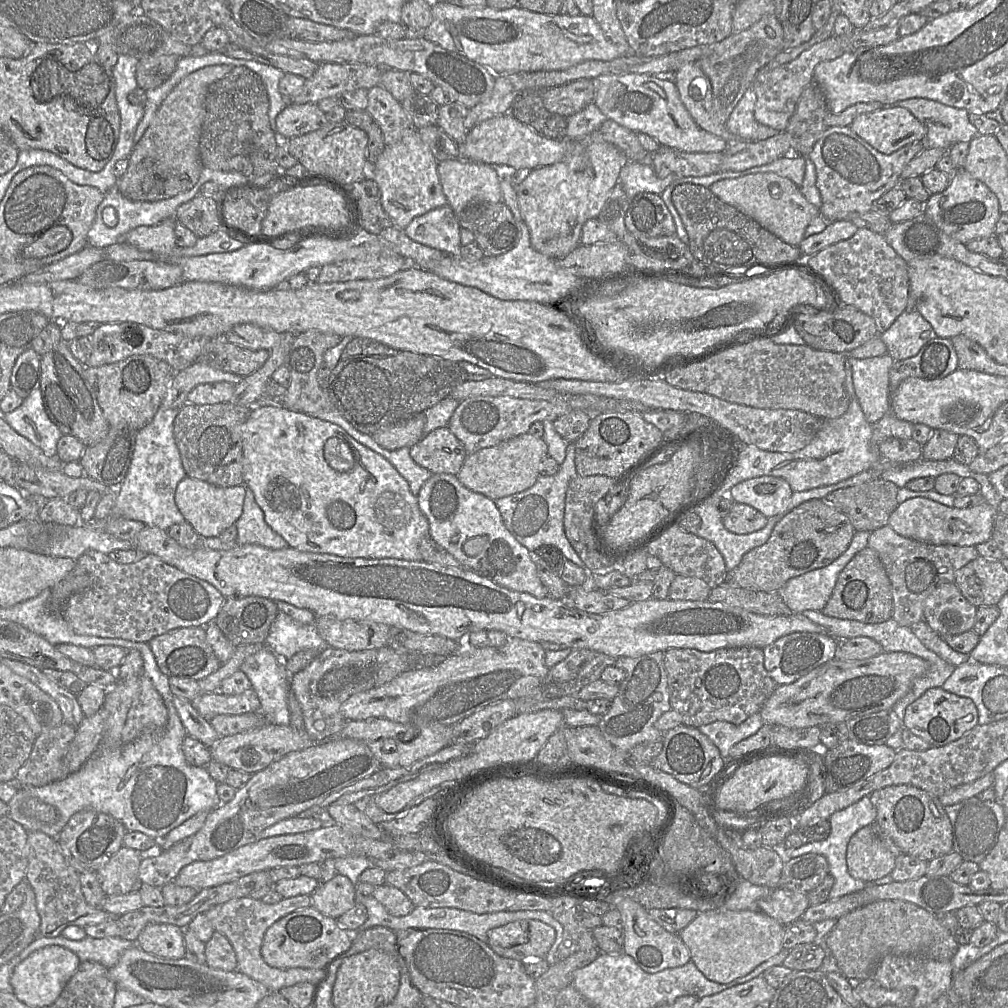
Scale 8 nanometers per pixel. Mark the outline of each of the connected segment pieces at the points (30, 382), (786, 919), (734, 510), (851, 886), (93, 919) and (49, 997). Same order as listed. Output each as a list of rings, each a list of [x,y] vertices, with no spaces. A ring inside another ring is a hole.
[[[31,347],[21,353],[13,366],[10,386],[23,400],[40,388],[41,356]]]
[[[783,888],[772,889],[772,892],[758,900],[760,911],[787,925],[801,919],[810,906],[807,893],[794,892]]]
[[[734,502],[730,512],[722,519],[724,527],[734,534],[749,534],[764,528],[766,518],[755,508]]]
[[[864,796],[858,802],[833,813],[828,819],[831,826],[831,831],[827,839],[822,841],[816,841],[807,843],[796,849],[786,849],[784,841],[774,848],[772,848],[783,860],[784,863],[788,862],[790,859],[808,854],[814,853],[824,856],[829,865],[829,874],[833,876],[835,882],[829,893],[829,900],[838,899],[844,895],[861,891],[867,887],[871,886],[881,886],[893,882],[891,875],[886,875],[883,878],[873,880],[873,881],[862,881],[856,879],[849,874],[847,862],[846,862],[846,850],[848,842],[851,837],[860,829],[871,826],[876,822],[877,811],[875,806],[872,804],[869,796]]]
[[[40,831],[28,832],[27,858],[25,881],[35,894],[36,908],[40,917],[39,936],[53,938],[59,936],[62,930],[69,926],[84,929],[88,925],[117,919],[118,916],[111,915],[101,908],[92,907],[86,902],[81,891],[79,873],[66,862],[56,838]]]
[[[50,945],[36,950],[14,968],[10,978],[13,994],[28,1006],[48,1006],[61,994],[79,964],[77,955],[62,946]]]

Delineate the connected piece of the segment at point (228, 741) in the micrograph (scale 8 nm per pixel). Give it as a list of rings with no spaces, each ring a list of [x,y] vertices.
[[[267,723],[262,727],[244,733],[222,737],[209,749],[213,761],[225,764],[231,769],[255,774],[285,755],[309,748],[316,743],[319,742],[312,739],[305,730],[296,730],[291,725],[283,726]]]

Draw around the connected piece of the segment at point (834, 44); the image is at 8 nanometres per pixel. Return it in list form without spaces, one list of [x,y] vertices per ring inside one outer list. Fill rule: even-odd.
[[[832,35],[828,39],[813,45],[796,59],[771,70],[760,70],[755,76],[752,88],[756,93],[754,109],[755,119],[779,132],[785,131],[790,117],[804,88],[813,81],[815,67],[824,61],[834,60],[844,54],[844,47],[849,43],[848,35]]]

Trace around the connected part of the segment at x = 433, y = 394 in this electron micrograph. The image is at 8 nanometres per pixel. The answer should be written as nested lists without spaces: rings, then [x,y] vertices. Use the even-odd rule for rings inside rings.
[[[353,337],[345,347],[336,367],[321,387],[330,398],[334,408],[359,432],[373,435],[397,425],[419,413],[425,412],[447,396],[459,384],[467,381],[468,373],[457,361],[435,355],[424,355],[389,347],[381,342]]]

